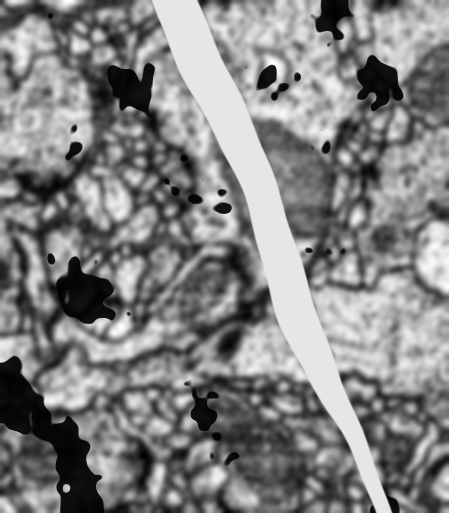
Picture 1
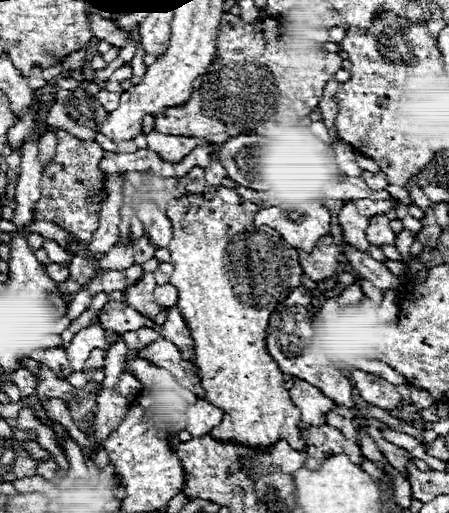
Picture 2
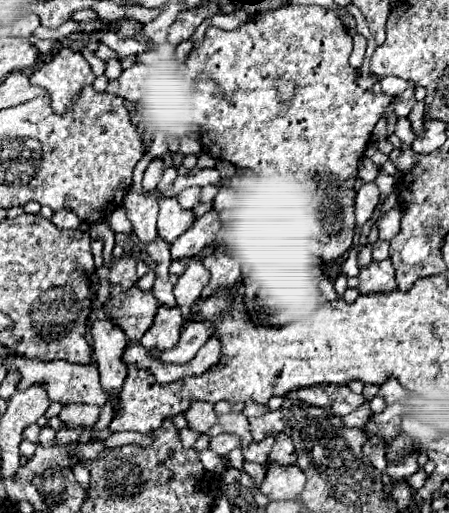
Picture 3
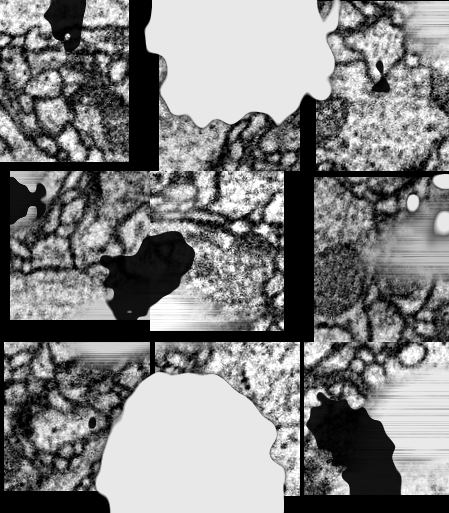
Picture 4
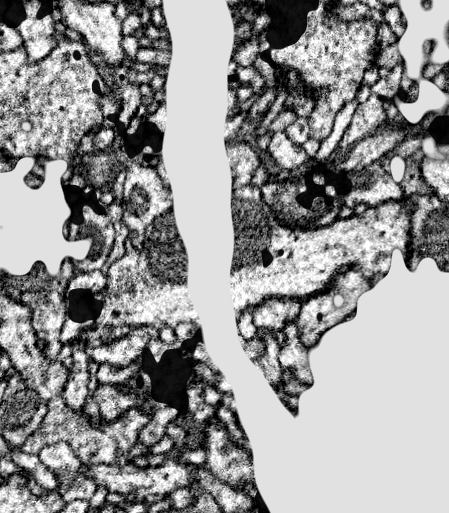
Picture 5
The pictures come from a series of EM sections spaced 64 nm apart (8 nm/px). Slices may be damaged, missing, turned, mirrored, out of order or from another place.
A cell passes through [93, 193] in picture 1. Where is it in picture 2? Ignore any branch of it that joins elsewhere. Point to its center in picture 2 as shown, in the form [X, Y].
[377, 180]

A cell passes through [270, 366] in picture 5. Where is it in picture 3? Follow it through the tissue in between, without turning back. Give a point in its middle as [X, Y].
[286, 482]

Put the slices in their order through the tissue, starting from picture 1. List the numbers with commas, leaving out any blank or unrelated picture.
1, 3, 4, 2, 5

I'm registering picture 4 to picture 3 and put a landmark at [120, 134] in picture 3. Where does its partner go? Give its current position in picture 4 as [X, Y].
[426, 106]

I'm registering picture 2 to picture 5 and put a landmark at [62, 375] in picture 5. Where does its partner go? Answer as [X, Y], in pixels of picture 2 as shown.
[121, 145]

